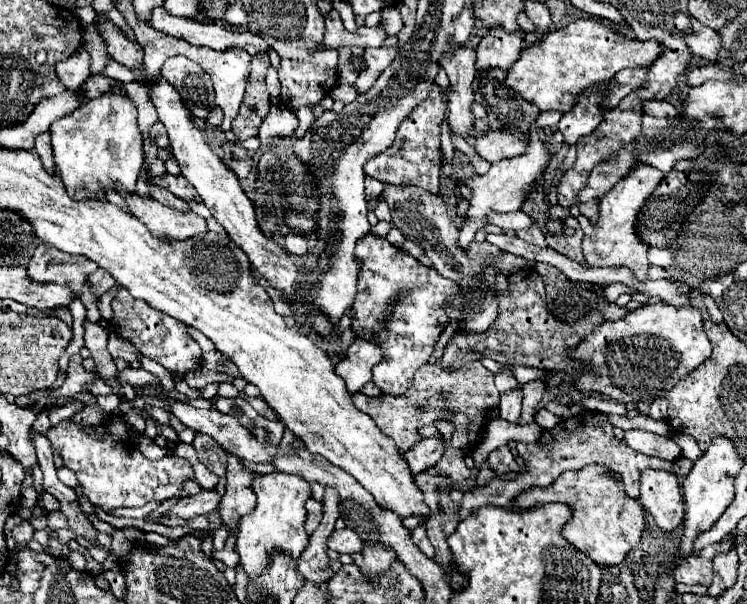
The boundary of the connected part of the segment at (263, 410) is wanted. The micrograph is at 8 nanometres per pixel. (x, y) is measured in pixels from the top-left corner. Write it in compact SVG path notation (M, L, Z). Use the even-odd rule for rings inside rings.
M249 397L247 401L251 403L251 407L253 407L257 413L265 415L265 417L267 417L267 419L271 419L271 421L279 421L277 413L267 405L267 401L265 401L265 399L261 399L261 397Z

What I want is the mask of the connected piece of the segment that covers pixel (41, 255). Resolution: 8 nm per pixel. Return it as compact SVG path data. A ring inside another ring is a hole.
M47 243L35 249L27 265L27 273L31 281L67 285L75 293L75 297L81 295L81 289L87 277L95 271L97 267L91 259L85 259L83 255L71 255L71 253L57 251L57 247L51 247Z

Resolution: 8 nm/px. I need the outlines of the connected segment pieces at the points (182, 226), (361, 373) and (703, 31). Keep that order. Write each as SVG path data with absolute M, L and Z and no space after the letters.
M123 195L131 207L131 213L141 219L147 229L163 241L185 241L207 233L207 223L203 217L189 213L177 213L171 207L157 203L155 199L139 199L137 195Z
M355 339L347 349L345 357L335 365L335 373L347 381L349 393L357 393L365 383L371 381L371 367L379 363L383 353L375 343Z
M691 19L691 23L693 23L693 33L687 37L687 45L693 49L695 55L699 55L711 63L717 63L723 41L711 27L701 25L697 19Z

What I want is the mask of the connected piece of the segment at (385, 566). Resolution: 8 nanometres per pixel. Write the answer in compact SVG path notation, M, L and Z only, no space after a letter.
M365 543L361 553L353 555L355 565L361 569L361 573L365 577L373 577L373 575L381 575L381 573L389 571L395 559L397 559L397 555L389 547L369 545L369 543Z

